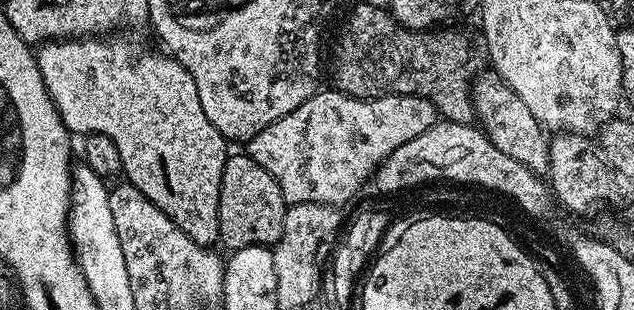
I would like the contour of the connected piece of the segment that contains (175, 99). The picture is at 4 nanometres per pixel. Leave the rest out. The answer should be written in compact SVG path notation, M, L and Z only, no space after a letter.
M125 34L41 44L36 58L44 85L71 136L112 137L116 149L120 149L121 174L131 185L140 189L156 209L168 213L168 217L172 217L172 221L176 221L176 225L180 225L196 245L214 247L219 242L220 185L228 158L228 140L219 133L216 125L212 125L212 121L208 121L204 108L200 106L200 93L196 93L196 81L192 81L192 73L188 73L184 65L177 63L169 53L153 51L140 40L125 39L122 35Z

